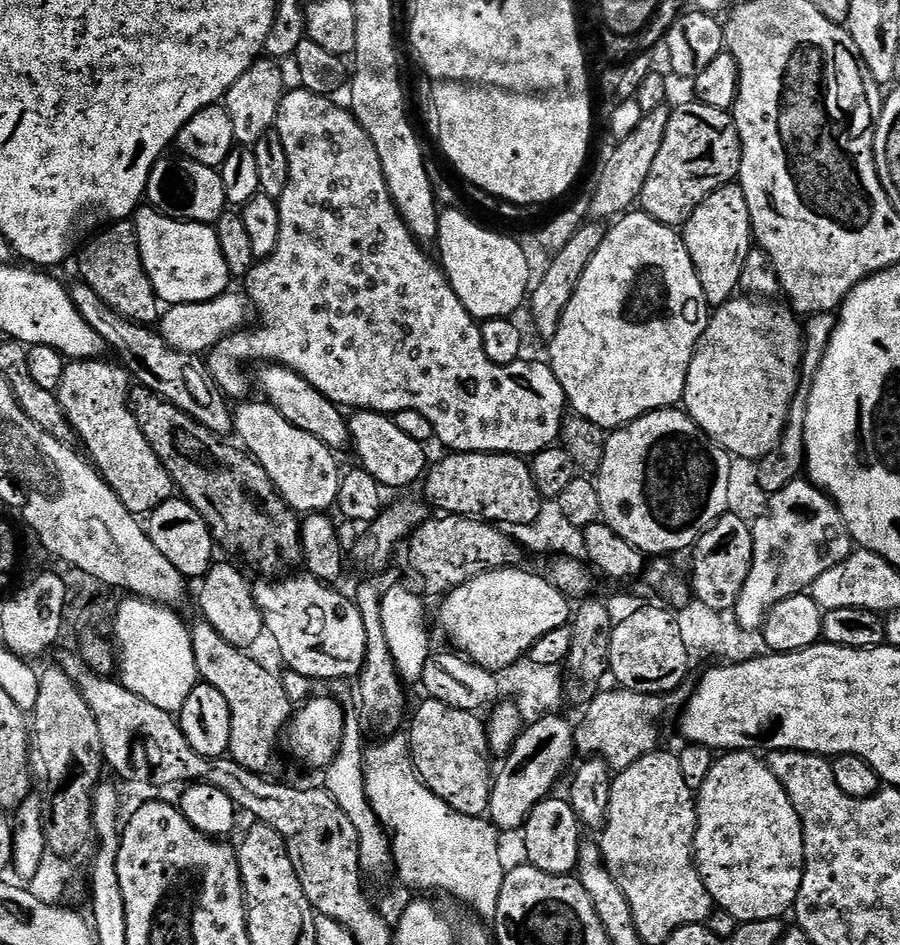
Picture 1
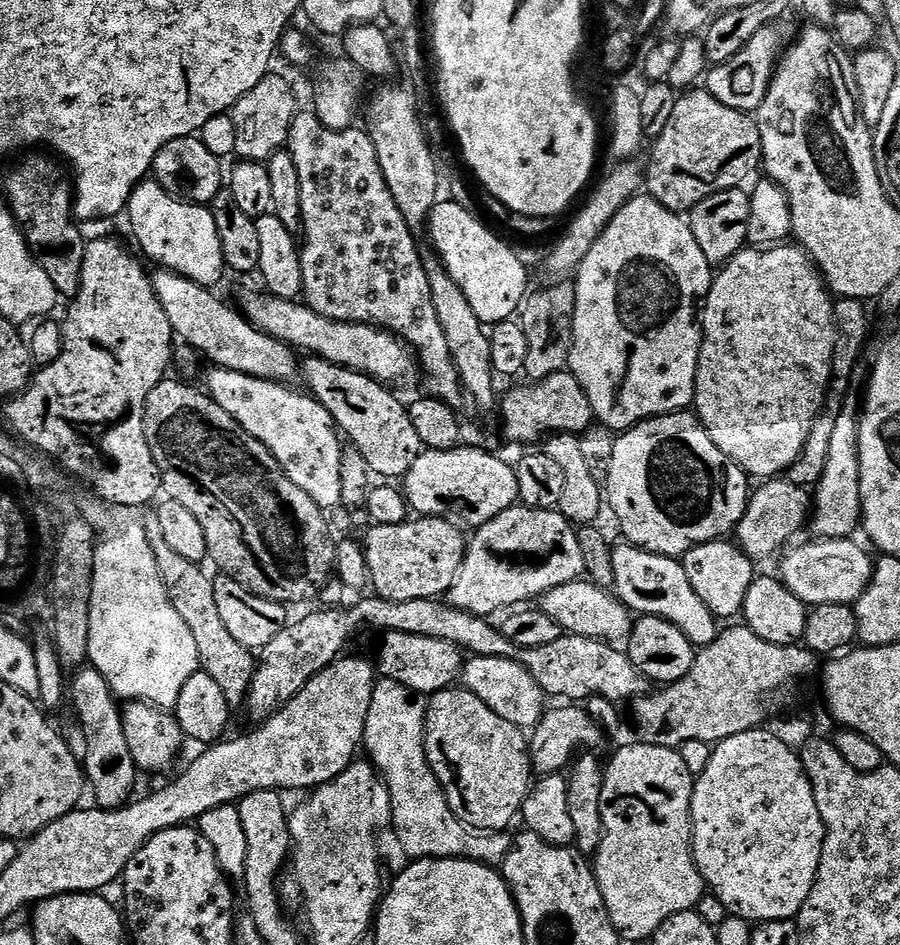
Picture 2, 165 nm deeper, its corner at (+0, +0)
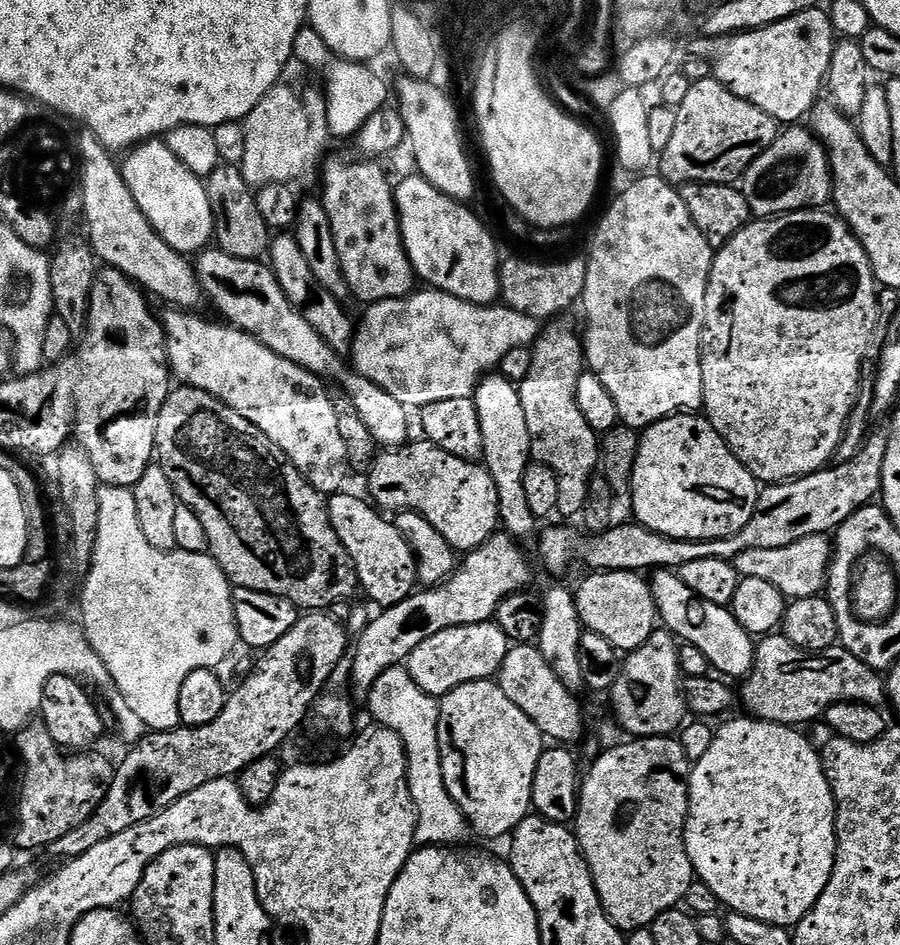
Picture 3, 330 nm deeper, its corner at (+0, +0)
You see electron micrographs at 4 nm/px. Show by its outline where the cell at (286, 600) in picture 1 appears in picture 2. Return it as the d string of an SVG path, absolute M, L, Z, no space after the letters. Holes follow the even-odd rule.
M390 632L383 637L384 645L380 648L380 664L378 660L378 672L381 677L402 682L411 692L431 694L441 692L444 688L453 687L462 676L462 653L450 642L442 642L442 638L422 638L418 634L402 634Z

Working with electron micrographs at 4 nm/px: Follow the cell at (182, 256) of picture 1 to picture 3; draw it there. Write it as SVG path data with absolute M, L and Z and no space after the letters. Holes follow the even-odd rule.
M163 139L145 140L136 145L123 157L122 171L134 202L138 202L150 226L174 251L199 254L213 243L216 227L205 181L178 162Z

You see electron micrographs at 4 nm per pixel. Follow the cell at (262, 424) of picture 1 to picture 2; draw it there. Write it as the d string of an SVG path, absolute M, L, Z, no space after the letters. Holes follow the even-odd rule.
M213 367L211 371L206 392L214 402L270 450L290 482L294 482L298 490L306 490L319 508L339 509L342 498L342 436L326 406L319 404L315 396L303 396L284 382L263 380L225 368Z

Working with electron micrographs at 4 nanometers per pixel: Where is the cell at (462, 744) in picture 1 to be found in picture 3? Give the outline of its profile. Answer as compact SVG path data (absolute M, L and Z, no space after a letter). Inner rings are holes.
M495 679L466 682L466 686L450 690L439 701L438 746L442 750L442 778L450 798L454 798L475 835L477 832L488 840L511 837L512 831L533 811L534 774L546 747L545 736L506 698Z

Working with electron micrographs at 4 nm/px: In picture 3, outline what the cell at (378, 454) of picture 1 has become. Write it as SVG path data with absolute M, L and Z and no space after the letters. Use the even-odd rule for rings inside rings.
M209 246L195 257L194 267L207 303L212 303L231 327L248 333L270 350L274 350L274 354L294 362L299 368L313 372L315 376L329 381L337 380L340 383L337 385L347 394L350 402L354 402L354 410L358 410L362 422L370 426L370 434L381 449L399 448L409 443L409 409L386 390L340 361L343 360L341 353L331 348L318 334L318 330L314 330L314 326L310 326L310 322L306 322L306 318L298 314L290 298L286 298L282 286L278 286L278 278L267 263L234 258L219 246Z

